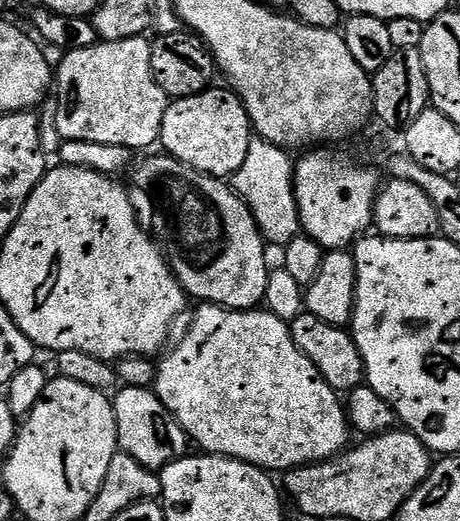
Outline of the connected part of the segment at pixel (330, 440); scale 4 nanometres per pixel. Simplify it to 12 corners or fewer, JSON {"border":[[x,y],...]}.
{"border":[[205,303],[156,366],[198,450],[257,469],[350,444],[274,313]]}

